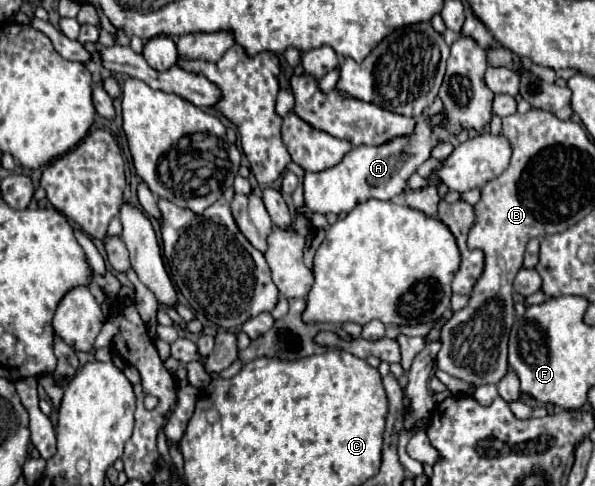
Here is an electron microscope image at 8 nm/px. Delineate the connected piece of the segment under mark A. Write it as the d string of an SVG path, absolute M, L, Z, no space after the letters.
M438 112L436 116L422 116L422 120L416 122L414 132L408 136L398 136L386 144L380 146L356 146L352 148L336 166L322 170L322 172L306 172L304 176L304 198L312 212L326 214L348 214L358 202L378 198L378 200L390 200L404 192L406 180L418 170L422 162L430 158L432 148L438 144L436 130L444 124L444 112Z

